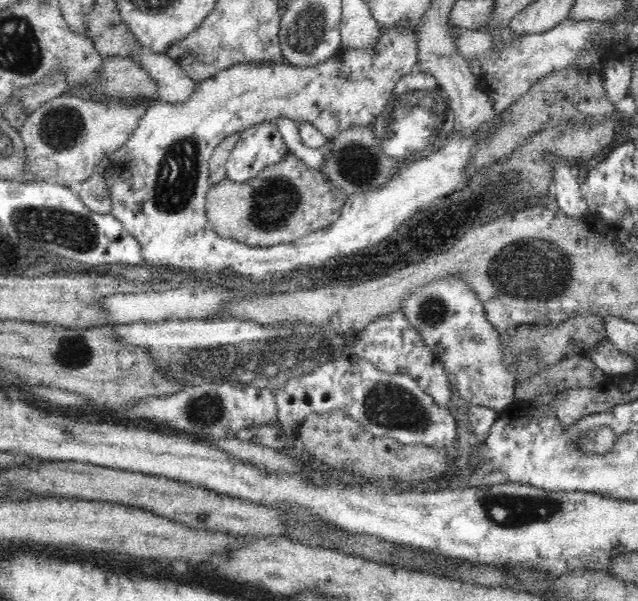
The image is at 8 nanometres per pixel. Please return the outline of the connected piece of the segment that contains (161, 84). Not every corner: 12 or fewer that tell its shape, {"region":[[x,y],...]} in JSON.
{"region":[[166,53],[129,57],[157,82],[157,100],[185,103],[197,83]]}

